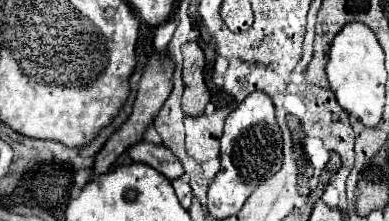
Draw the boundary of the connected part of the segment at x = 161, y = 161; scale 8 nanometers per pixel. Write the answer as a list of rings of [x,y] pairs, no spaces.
[[[140,141],[136,145],[132,145],[128,151],[132,161],[138,161],[138,163],[146,163],[150,167],[154,167],[156,171],[160,171],[162,175],[166,175],[170,181],[178,179],[184,169],[180,165],[180,161],[174,157],[174,153],[170,149],[166,149],[164,145],[154,145],[154,143],[146,143],[146,141]]]

